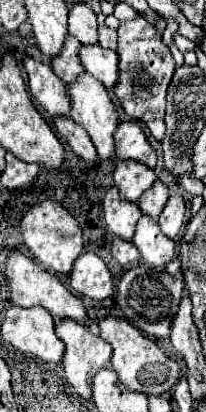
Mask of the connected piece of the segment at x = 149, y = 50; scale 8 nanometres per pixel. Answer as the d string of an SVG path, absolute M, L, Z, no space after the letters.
M137 17L131 21L123 21L117 27L119 39L117 39L117 55L119 55L119 79L113 85L113 93L117 101L123 105L123 111L131 119L143 121L151 135L161 141L165 135L165 123L163 123L163 113L165 113L165 93L171 83L173 71L175 71L175 59L169 51L167 45L157 35L157 29L145 19Z

